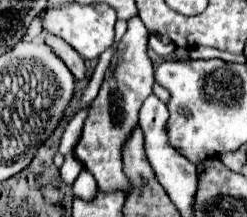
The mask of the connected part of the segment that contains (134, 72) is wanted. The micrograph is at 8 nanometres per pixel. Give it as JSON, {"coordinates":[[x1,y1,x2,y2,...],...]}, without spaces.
{"coordinates":[[140,17,128,21,128,31,116,47,116,53,110,61,110,71,102,81,98,97,92,101,88,117,84,121,82,135,74,147,76,159,88,169,102,193,132,189,128,177,122,171,122,145,130,139,134,129,138,127,138,111,148,95,152,95,154,85,154,67,146,53,148,49,148,29,144,27]]}

